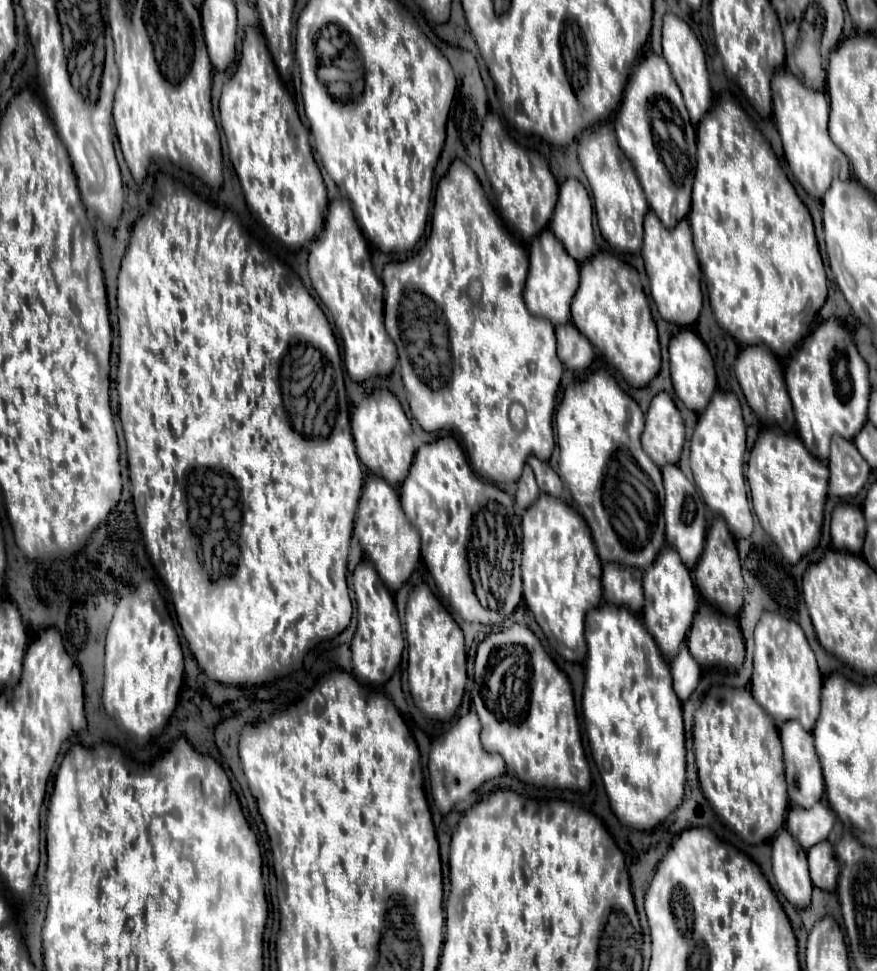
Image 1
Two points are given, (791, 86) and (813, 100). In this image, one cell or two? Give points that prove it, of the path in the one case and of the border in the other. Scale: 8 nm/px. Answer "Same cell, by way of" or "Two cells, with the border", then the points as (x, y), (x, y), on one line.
Same cell, by way of (802, 93)

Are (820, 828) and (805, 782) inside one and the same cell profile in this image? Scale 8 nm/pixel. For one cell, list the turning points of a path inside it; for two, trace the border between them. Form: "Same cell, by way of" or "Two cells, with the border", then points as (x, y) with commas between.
Two cells, with the border (790, 806), (804, 807), (805, 809), (810, 809), (813, 805), (816, 805), (819, 801), (821, 801), (821, 799), (825, 799)

